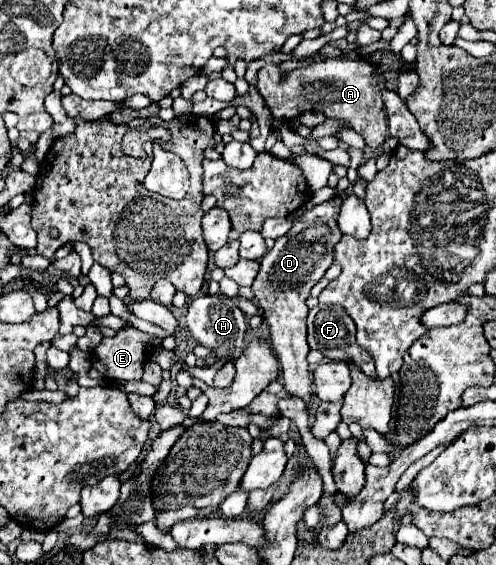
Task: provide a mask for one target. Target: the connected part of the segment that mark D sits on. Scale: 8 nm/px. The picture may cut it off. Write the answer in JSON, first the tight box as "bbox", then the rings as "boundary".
{"bbox":[252,195,344,407],"boundary":[[[336,195],[310,209],[302,205],[298,209],[300,215],[292,221],[290,231],[278,237],[274,247],[260,259],[260,271],[252,283],[256,299],[264,309],[264,321],[268,325],[272,351],[282,365],[284,387],[292,397],[300,397],[302,401],[306,401],[308,407],[312,407],[312,381],[306,361],[306,355],[310,351],[306,341],[306,299],[310,295],[310,289],[322,279],[322,275],[334,261],[332,251],[342,237],[338,227],[342,201],[344,197]]]}

